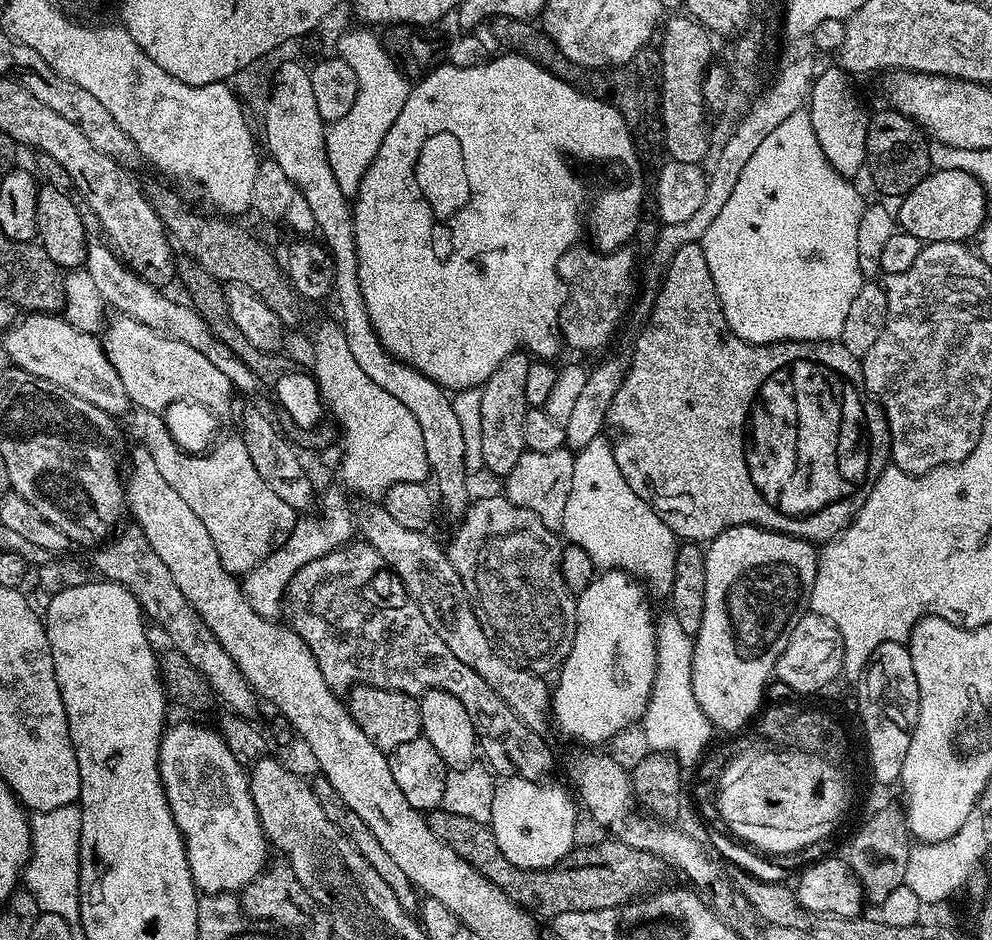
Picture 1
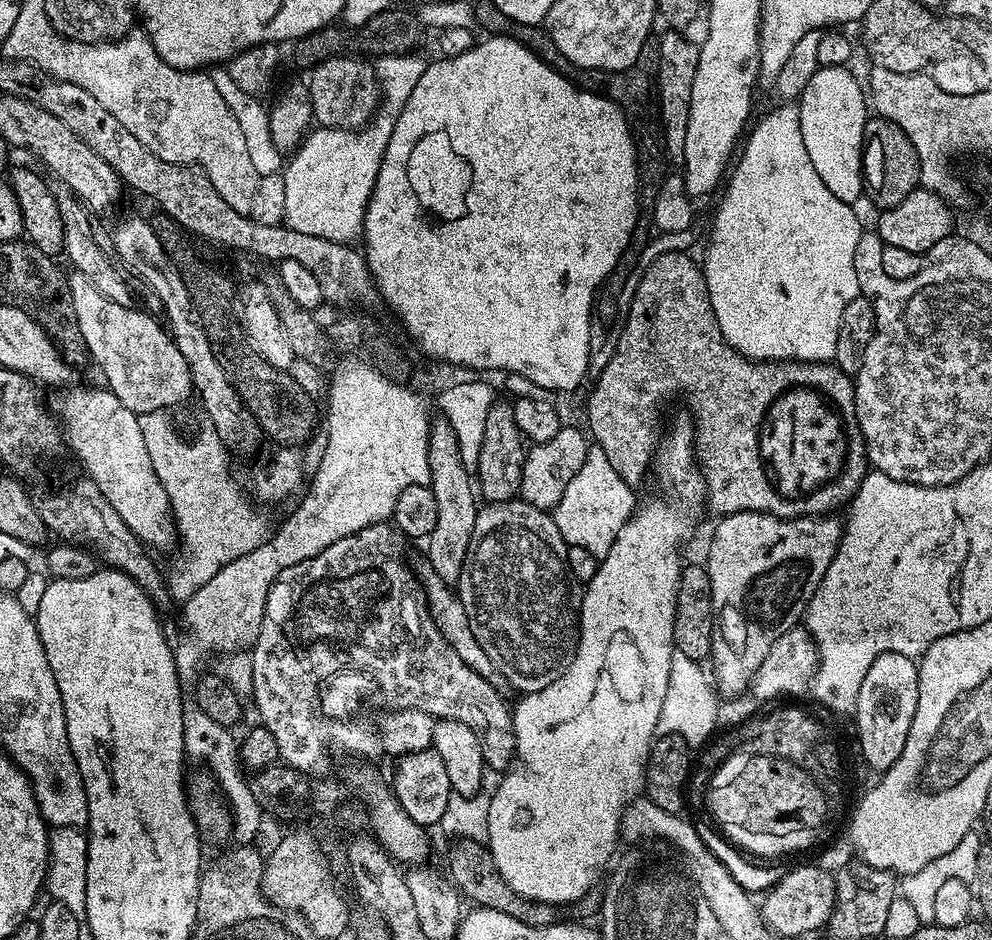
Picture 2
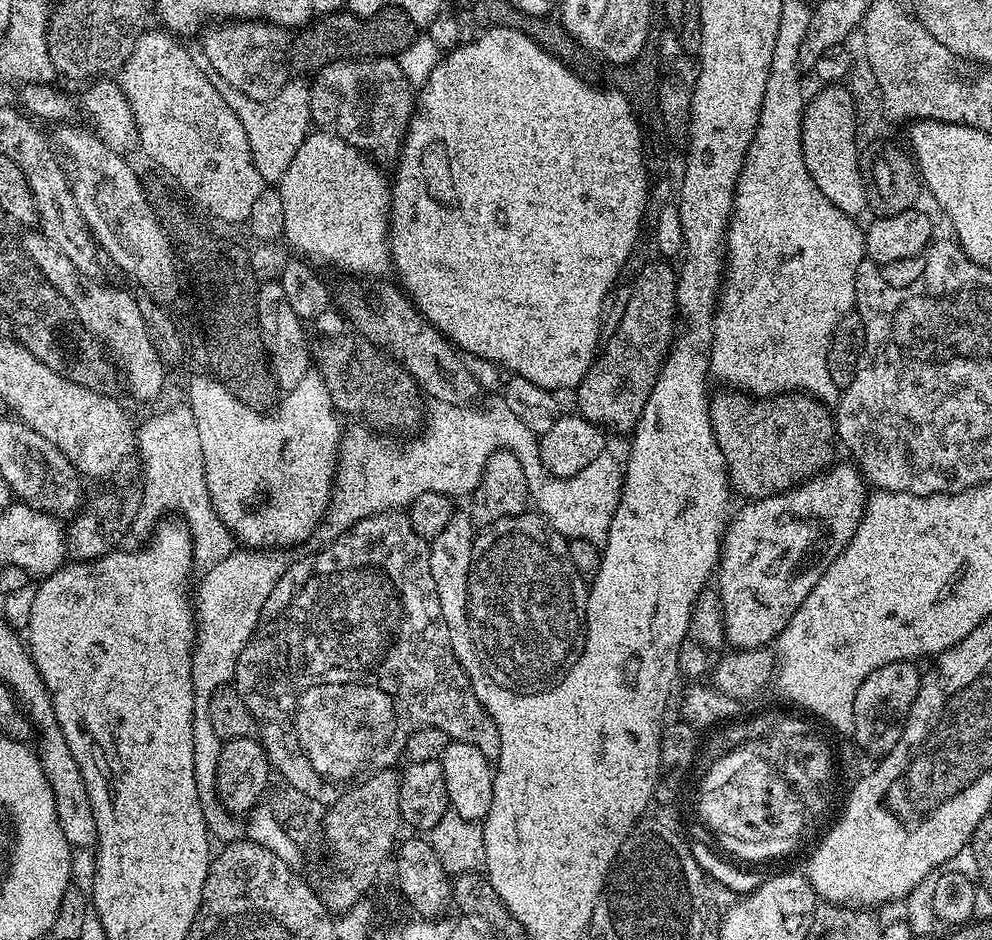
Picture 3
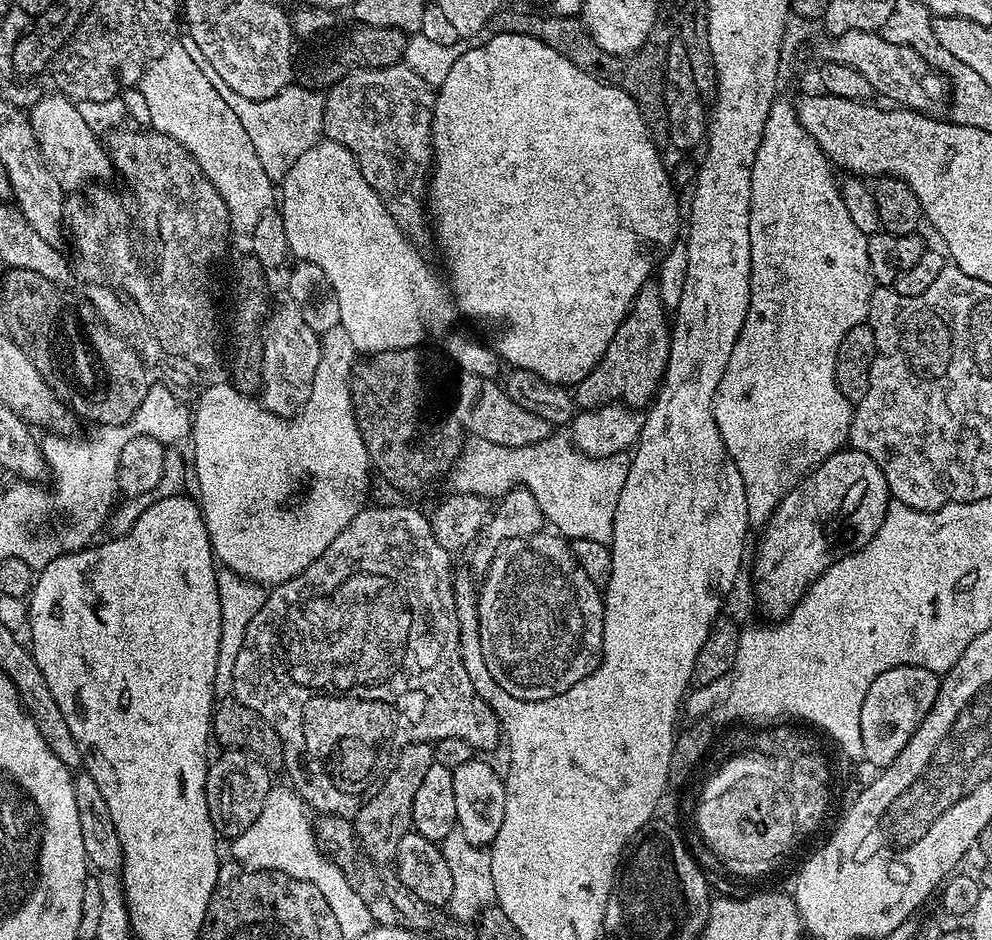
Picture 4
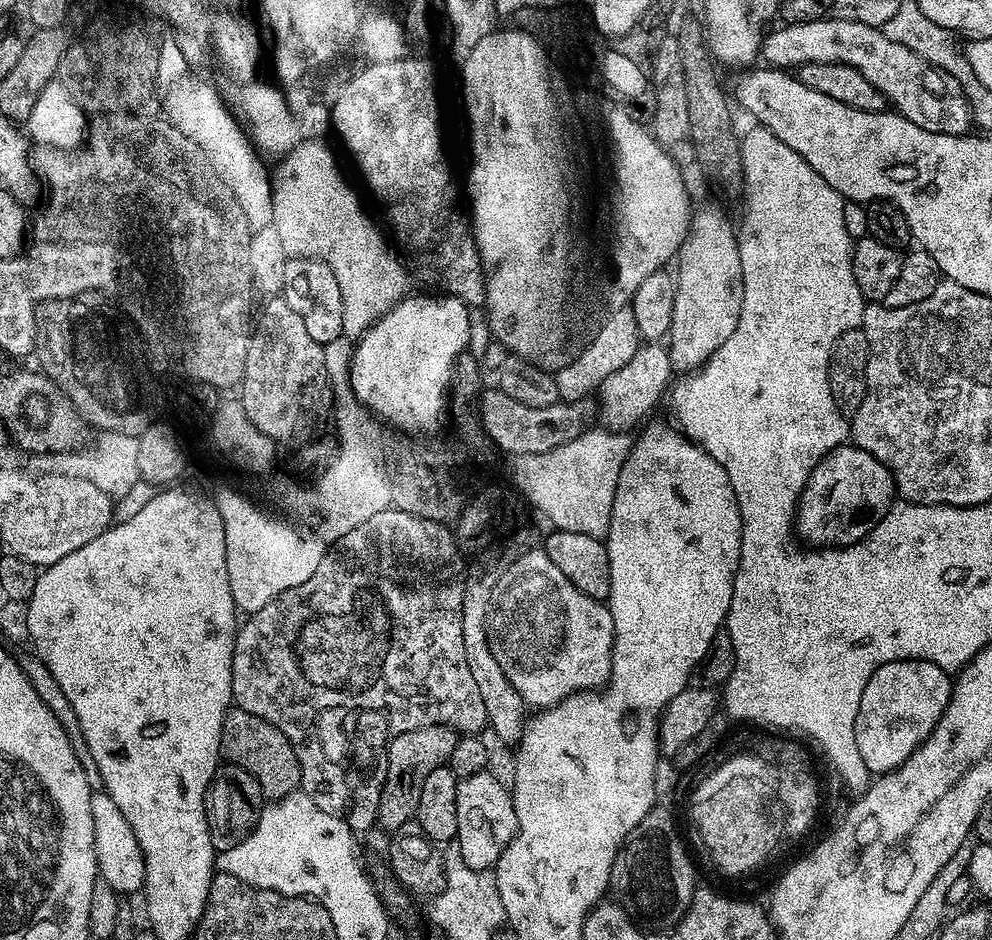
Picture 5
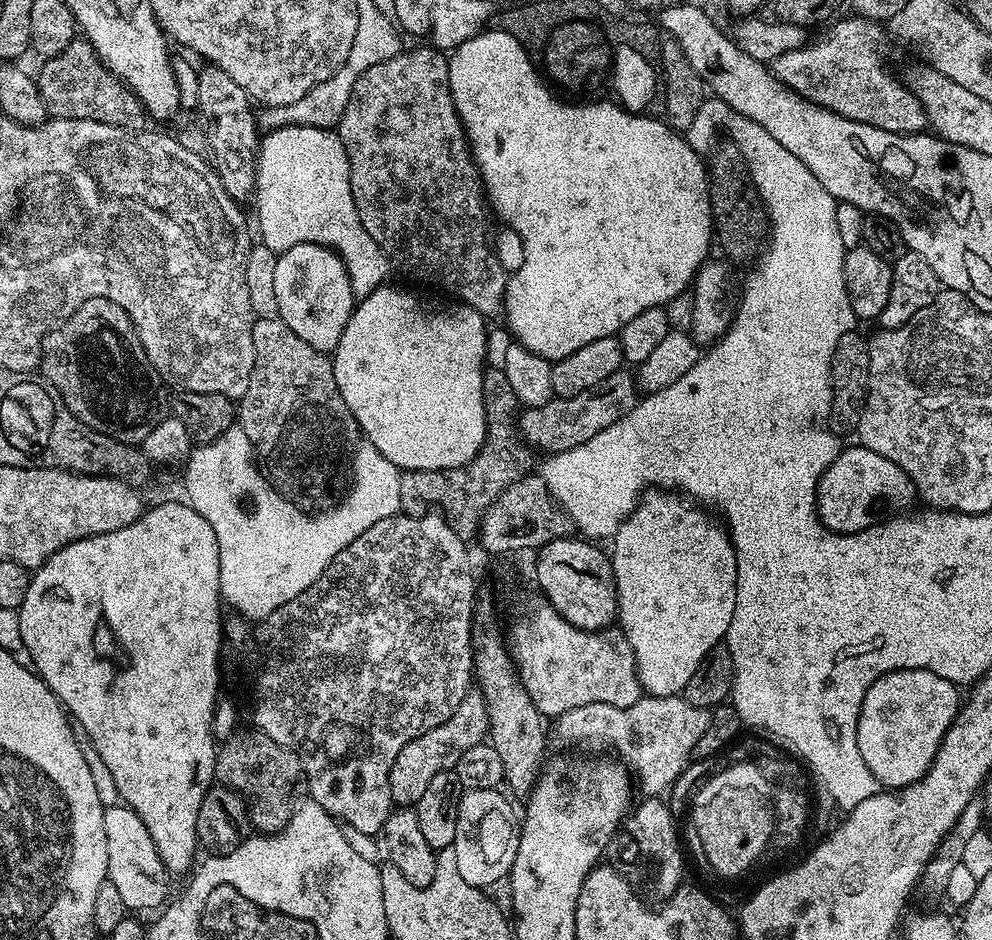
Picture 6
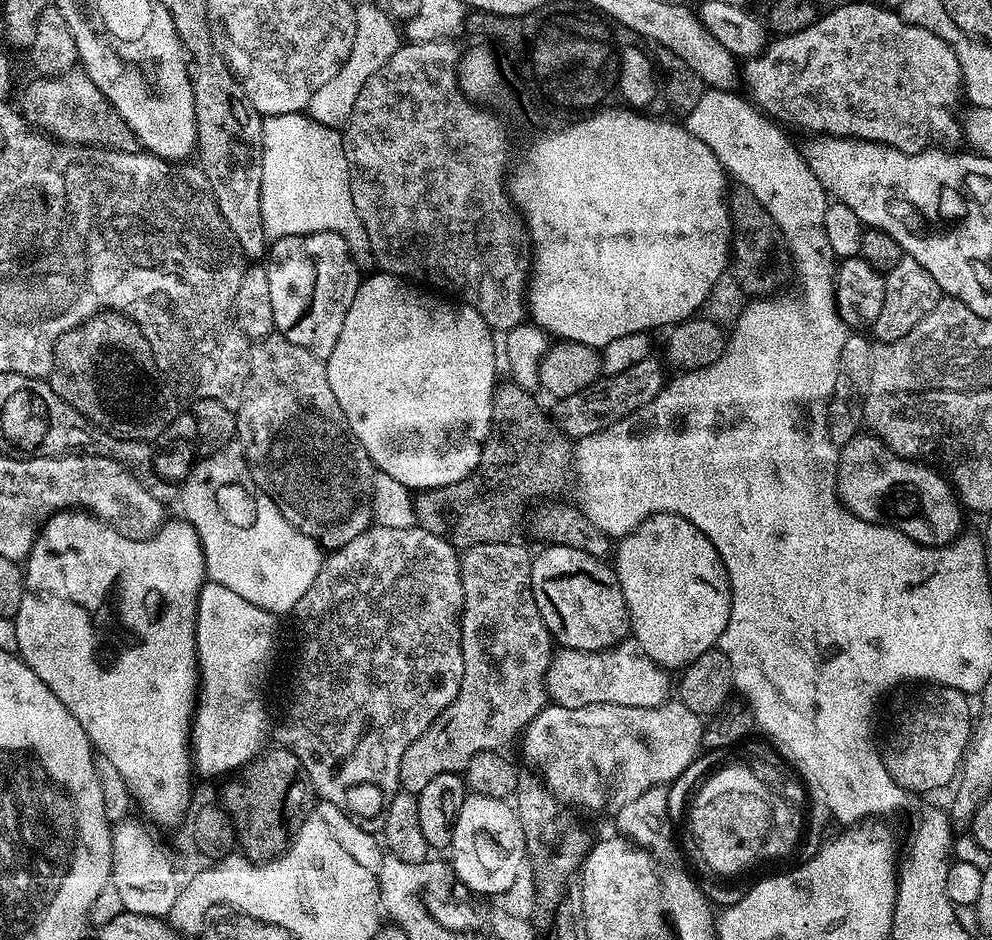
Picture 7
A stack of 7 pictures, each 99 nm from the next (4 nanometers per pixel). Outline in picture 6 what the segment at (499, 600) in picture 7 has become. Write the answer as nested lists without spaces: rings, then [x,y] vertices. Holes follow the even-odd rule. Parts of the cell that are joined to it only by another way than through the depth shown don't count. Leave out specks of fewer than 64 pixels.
[[[469,691],[468,697],[438,726],[426,730],[426,734],[418,734],[402,750],[398,750],[398,758],[394,758],[394,766],[388,771],[388,789],[392,795],[392,803],[396,806],[414,806],[418,798],[422,798],[426,786],[430,786],[434,774],[455,769],[458,758],[470,750],[470,746],[485,743],[488,735],[488,707],[479,691]]]

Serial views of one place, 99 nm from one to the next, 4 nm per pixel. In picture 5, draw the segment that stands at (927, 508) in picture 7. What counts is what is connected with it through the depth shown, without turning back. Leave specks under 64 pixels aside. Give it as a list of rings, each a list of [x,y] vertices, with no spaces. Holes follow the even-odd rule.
[[[836,446],[831,449],[829,456],[811,465],[806,486],[800,492],[800,499],[796,505],[796,522],[794,531],[805,545],[813,549],[845,548],[847,544],[856,544],[874,530],[880,519],[889,512],[898,493],[896,484],[892,480],[892,472],[878,462],[866,450],[855,446]]]

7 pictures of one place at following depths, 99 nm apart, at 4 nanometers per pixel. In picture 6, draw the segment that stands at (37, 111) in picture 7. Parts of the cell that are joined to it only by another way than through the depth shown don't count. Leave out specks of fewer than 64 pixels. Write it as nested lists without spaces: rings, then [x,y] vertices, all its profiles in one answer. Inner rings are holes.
[[[77,38],[62,50],[62,54],[49,56],[43,61],[38,77],[38,89],[41,102],[44,104],[47,115],[57,120],[71,122],[73,120],[97,120],[113,124],[119,128],[140,130],[145,127],[146,113],[144,105],[136,97],[123,80],[119,80],[115,74],[100,60],[92,45],[83,38]]]

